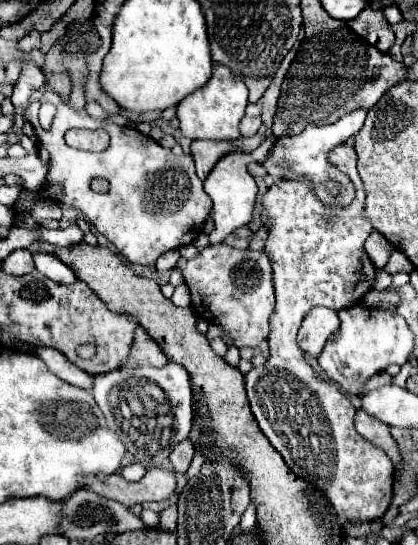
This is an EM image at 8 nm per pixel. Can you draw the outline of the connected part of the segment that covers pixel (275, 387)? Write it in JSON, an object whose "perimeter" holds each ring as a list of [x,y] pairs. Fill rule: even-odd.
{"perimeter":[[[339,144],[331,152],[331,164],[351,176],[355,182],[357,198],[353,202],[353,210],[331,210],[321,208],[321,202],[313,196],[311,186],[307,182],[287,182],[279,180],[273,184],[267,194],[263,196],[263,212],[261,218],[265,220],[265,226],[269,228],[269,238],[265,244],[265,252],[273,266],[273,282],[275,282],[275,296],[277,304],[269,320],[269,350],[271,356],[263,366],[253,368],[245,374],[245,388],[251,404],[251,412],[255,420],[259,422],[259,428],[271,442],[271,446],[283,456],[285,464],[301,476],[305,482],[321,490],[333,508],[337,510],[341,526],[349,520],[377,520],[385,514],[391,492],[393,492],[393,462],[387,456],[383,448],[377,444],[365,440],[355,430],[355,408],[351,406],[349,398],[339,392],[339,388],[323,380],[303,358],[303,350],[297,344],[297,330],[301,326],[301,320],[307,316],[307,312],[313,306],[327,306],[333,310],[347,308],[353,302],[361,300],[365,292],[373,284],[375,266],[371,264],[369,256],[365,254],[363,242],[373,232],[371,222],[363,216],[365,206],[365,188],[361,182],[361,176],[357,174],[357,154],[353,146]]]}

